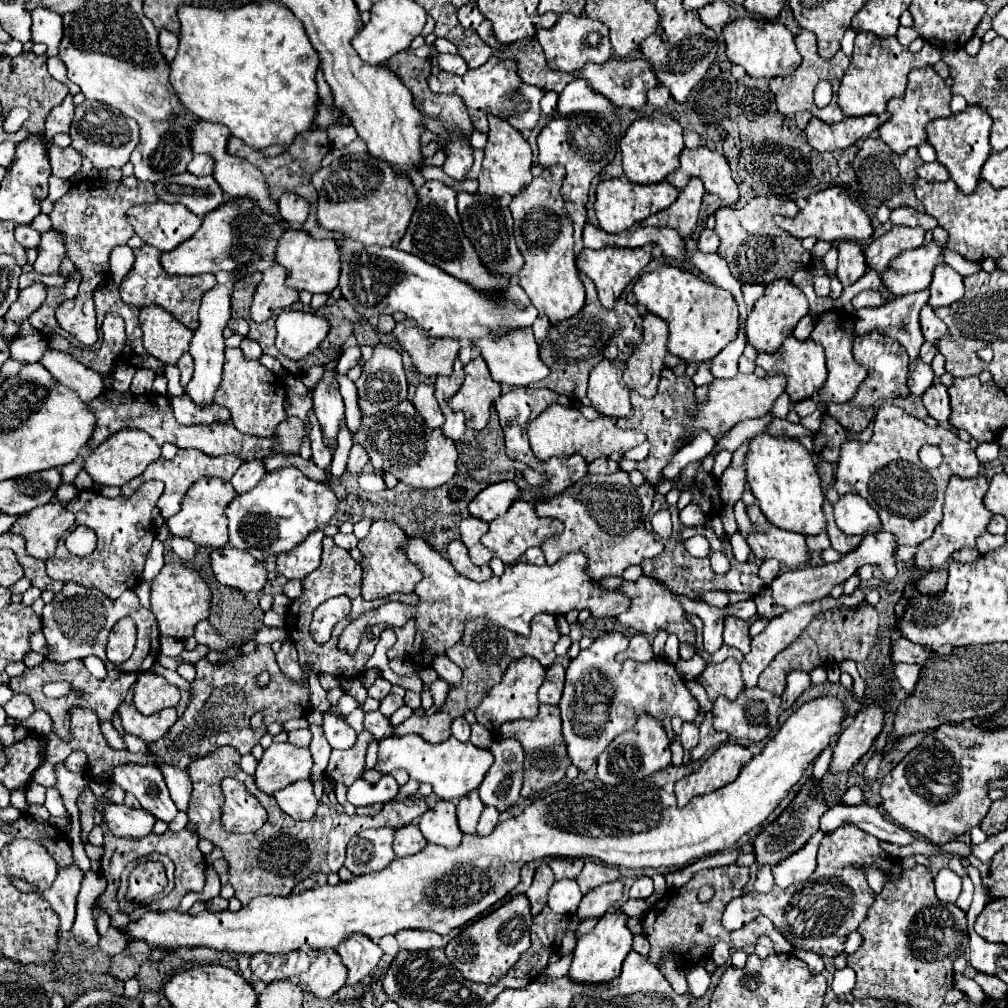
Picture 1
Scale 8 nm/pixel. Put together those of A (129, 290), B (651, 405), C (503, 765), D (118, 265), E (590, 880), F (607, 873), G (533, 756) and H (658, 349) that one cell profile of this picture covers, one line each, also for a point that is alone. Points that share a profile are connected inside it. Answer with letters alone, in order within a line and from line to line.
A
B
C
D
E F
G
H

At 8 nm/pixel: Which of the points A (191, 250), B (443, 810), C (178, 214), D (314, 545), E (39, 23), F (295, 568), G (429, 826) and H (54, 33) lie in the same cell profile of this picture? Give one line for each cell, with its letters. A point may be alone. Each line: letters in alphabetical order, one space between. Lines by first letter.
A
B G
C
D F
E H

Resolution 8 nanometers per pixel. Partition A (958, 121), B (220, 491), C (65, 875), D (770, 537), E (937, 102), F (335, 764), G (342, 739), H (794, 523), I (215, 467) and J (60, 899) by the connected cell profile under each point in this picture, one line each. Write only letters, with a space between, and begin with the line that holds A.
A
B
C J
D
E
F
G
H
I

